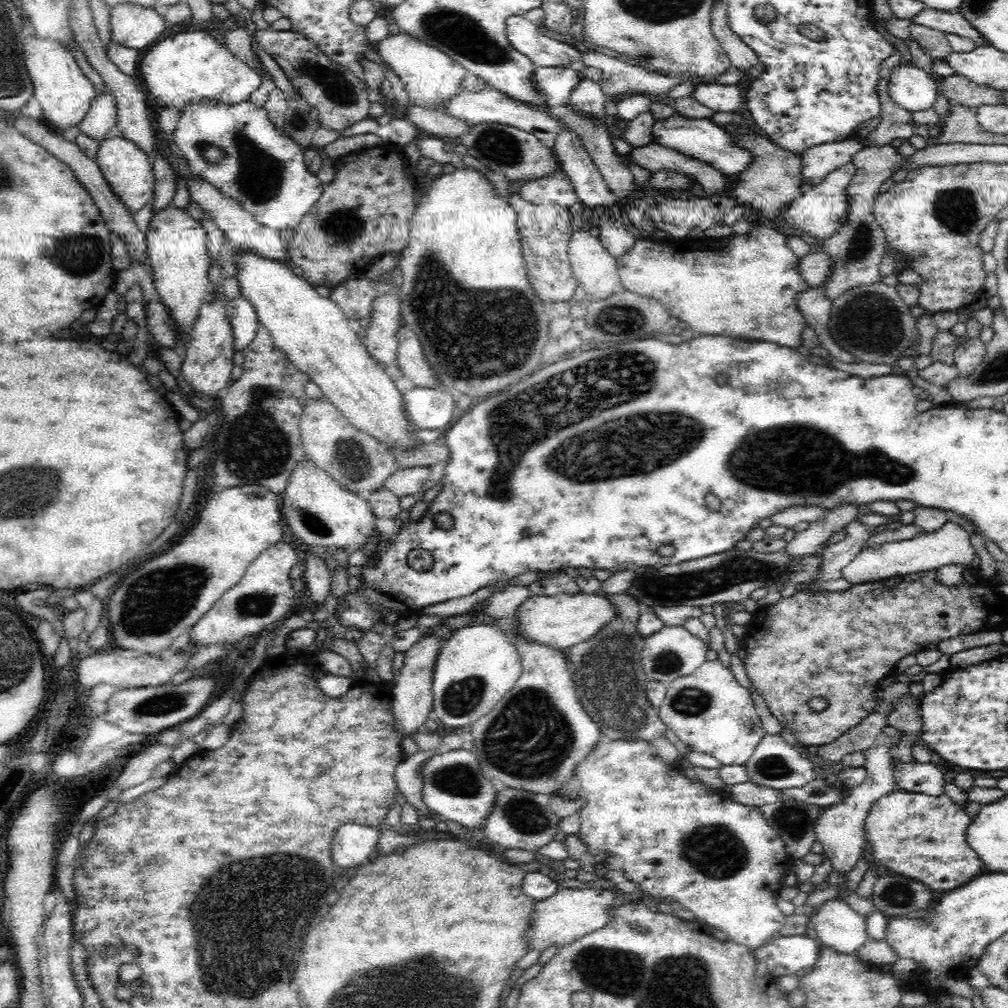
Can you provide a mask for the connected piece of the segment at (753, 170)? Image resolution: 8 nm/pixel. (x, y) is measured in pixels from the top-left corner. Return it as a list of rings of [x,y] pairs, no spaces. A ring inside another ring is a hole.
[[[739,126],[736,134],[738,147],[750,151],[754,162],[748,166],[748,170],[740,172],[738,182],[734,186],[734,200],[744,206],[758,209],[762,216],[768,220],[784,222],[784,212],[788,212],[788,204],[791,200],[803,195],[801,192],[802,179],[802,158],[800,154],[792,153],[787,149],[782,149],[769,142],[766,137],[754,133],[750,128]]]

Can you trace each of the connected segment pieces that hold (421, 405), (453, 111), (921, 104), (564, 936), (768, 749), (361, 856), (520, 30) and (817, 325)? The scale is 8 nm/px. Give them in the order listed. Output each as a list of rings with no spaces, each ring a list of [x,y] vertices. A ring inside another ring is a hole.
[[[414,387],[403,394],[407,419],[416,429],[444,431],[455,408],[452,398],[452,392],[441,388]]]
[[[460,86],[460,92],[456,96],[452,96],[450,100],[446,100],[446,104],[440,109],[456,119],[466,121],[468,125],[497,122],[514,126],[524,132],[532,133],[551,151],[557,140],[556,132],[560,132],[560,121],[552,117],[548,111],[538,111],[536,107],[532,107],[528,103],[516,102],[516,100],[508,98],[508,95],[489,87],[480,92],[468,92]]]
[[[902,62],[892,70],[888,94],[902,108],[912,112],[933,108],[936,102],[936,82],[912,62]]]
[[[598,888],[585,889],[559,889],[550,898],[537,902],[531,912],[530,947],[527,950],[544,952],[548,946],[555,944],[562,947],[606,926],[615,919],[614,892],[612,890],[598,890]]]
[[[766,733],[744,766],[750,781],[756,781],[758,785],[778,790],[798,788],[817,778],[817,774],[813,770],[813,763],[809,762],[807,758],[802,758],[799,751],[796,751],[780,735],[776,734]]]
[[[343,824],[331,842],[332,862],[342,869],[366,864],[376,853],[378,836],[375,827]]]
[[[509,16],[507,39],[520,54],[527,56],[536,67],[557,67],[564,64],[581,65],[576,47],[556,41],[538,31],[539,27],[520,16]]]
[[[810,287],[804,292],[800,292],[799,299],[796,299],[799,311],[803,313],[803,317],[808,327],[812,327],[816,335],[818,335],[819,344],[822,348],[828,350],[833,358],[842,360],[852,364],[858,361],[852,353],[840,348],[839,344],[831,337],[828,328],[829,314],[832,301],[826,299],[822,288]]]

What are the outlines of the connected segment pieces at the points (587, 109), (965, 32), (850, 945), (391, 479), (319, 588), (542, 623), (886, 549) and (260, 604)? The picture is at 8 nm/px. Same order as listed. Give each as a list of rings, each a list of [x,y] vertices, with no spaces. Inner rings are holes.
[[[581,78],[568,98],[566,106],[570,103],[570,109],[574,109],[582,115],[590,115],[592,119],[604,119],[607,115],[604,110],[606,98],[598,81]]]
[[[925,7],[924,10],[914,15],[911,21],[943,33],[954,33],[976,42],[982,42],[982,44],[987,43],[986,39],[977,30],[974,30],[972,25],[960,14],[960,11],[952,14],[948,11],[936,11]]]
[[[830,899],[811,917],[817,940],[842,955],[851,955],[869,939],[865,919],[842,899]]]
[[[427,466],[398,469],[383,482],[383,486],[396,496],[410,496],[420,492],[420,489],[430,480],[432,470]]]
[[[315,554],[310,555],[302,563],[304,572],[302,573],[305,587],[308,588],[312,600],[318,604],[325,602],[330,590],[330,577],[332,573],[326,567],[324,560]]]
[[[599,593],[556,594],[556,596],[529,596],[519,608],[520,633],[528,641],[536,641],[562,652],[587,643],[612,620],[616,620],[615,605],[607,595]]]
[[[946,522],[942,528],[936,532],[916,535],[907,540],[892,541],[883,543],[882,546],[868,547],[868,550],[862,549],[848,566],[840,570],[842,578],[852,584],[862,584],[868,581],[886,579],[892,576],[906,576],[908,574],[926,572],[929,569],[937,570],[946,566],[946,564],[960,564],[970,570],[970,564],[974,562],[976,553],[970,543],[970,533],[961,525]]]
[[[278,541],[248,565],[238,584],[229,588],[192,626],[190,647],[210,645],[236,645],[243,638],[260,635],[266,626],[286,616],[294,605],[295,591],[290,581],[290,570],[300,562],[290,543]]]

